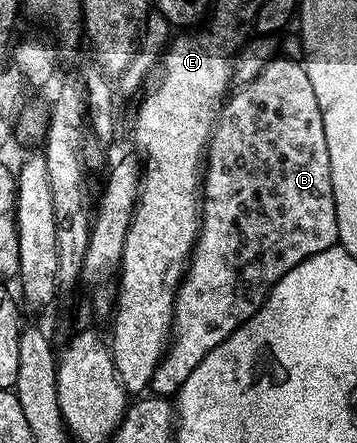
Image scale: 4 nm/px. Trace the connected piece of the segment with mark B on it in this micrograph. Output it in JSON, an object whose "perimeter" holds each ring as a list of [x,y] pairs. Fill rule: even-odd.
{"perimeter":[[[276,56],[256,78],[242,83],[238,89],[224,101],[207,142],[205,169],[201,174],[199,233],[185,273],[175,289],[171,336],[163,359],[151,376],[152,395],[178,395],[193,368],[261,309],[271,294],[271,287],[285,272],[297,268],[309,256],[325,252],[339,240],[329,144],[325,144],[321,104],[317,104],[313,84],[309,84],[306,65]]]}

